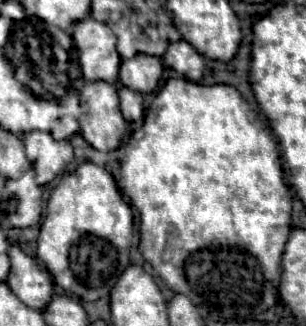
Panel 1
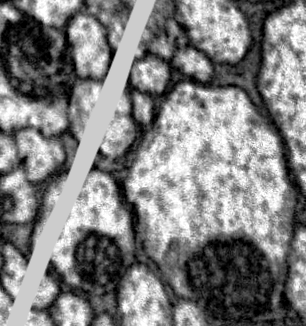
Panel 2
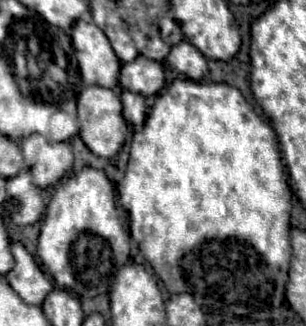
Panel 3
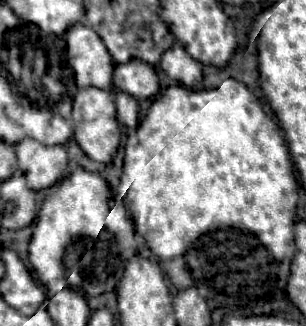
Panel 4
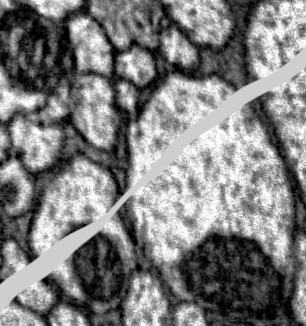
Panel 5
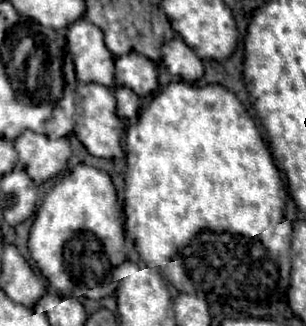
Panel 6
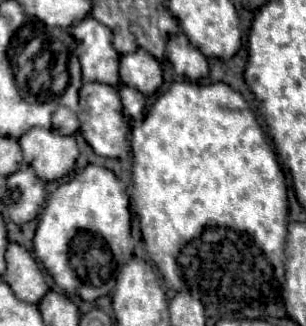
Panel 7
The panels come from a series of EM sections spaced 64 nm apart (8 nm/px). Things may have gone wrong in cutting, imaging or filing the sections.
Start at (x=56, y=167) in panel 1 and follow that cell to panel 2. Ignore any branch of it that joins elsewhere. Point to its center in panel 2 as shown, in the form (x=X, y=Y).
(x=41, y=156)

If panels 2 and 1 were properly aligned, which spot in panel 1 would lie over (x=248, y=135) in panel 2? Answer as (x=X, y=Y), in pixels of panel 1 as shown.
(x=242, y=134)

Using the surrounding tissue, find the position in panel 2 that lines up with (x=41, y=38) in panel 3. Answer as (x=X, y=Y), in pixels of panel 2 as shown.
(x=36, y=42)

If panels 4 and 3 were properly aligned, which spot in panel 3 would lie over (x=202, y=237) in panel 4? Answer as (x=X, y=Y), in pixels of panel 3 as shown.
(x=199, y=244)

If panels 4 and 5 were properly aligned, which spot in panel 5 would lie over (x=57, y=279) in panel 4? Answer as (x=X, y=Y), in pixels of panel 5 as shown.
(x=71, y=282)

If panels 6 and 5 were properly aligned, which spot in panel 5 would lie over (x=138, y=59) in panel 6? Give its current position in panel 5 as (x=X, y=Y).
(x=137, y=51)

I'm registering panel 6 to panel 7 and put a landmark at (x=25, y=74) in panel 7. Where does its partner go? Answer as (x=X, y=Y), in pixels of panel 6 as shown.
(x=20, y=75)

